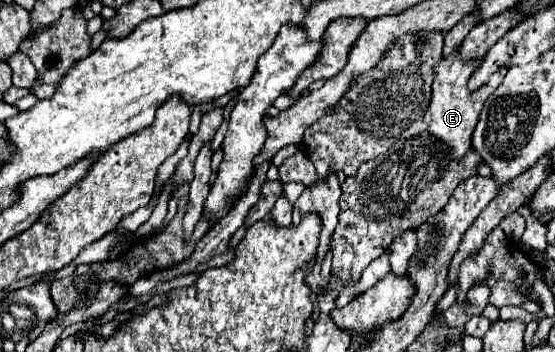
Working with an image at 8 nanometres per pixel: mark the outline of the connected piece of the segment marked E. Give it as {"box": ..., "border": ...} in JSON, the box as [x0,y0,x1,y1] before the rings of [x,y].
{"box":[425,49,503,159],"border":[[[455,49],[449,57],[441,59],[441,63],[435,69],[433,97],[431,97],[429,109],[425,113],[425,123],[429,125],[429,133],[433,133],[437,139],[441,139],[451,149],[451,159],[461,159],[471,149],[471,135],[479,121],[483,103],[503,81],[503,71],[501,71],[489,79],[489,85],[483,85],[481,89],[477,89],[477,93],[469,93],[467,81],[477,65],[479,65],[477,61],[461,61],[457,55],[457,49]]]}

